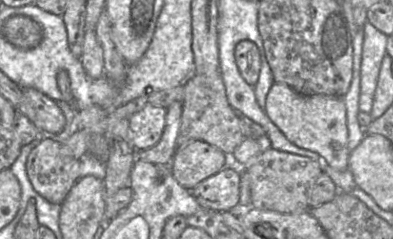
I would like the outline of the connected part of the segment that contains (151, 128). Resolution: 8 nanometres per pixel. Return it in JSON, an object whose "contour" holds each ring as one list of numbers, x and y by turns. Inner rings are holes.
{"contour":[[145,106,129,118,130,139,137,151,158,143,165,127,166,112,159,106]]}

